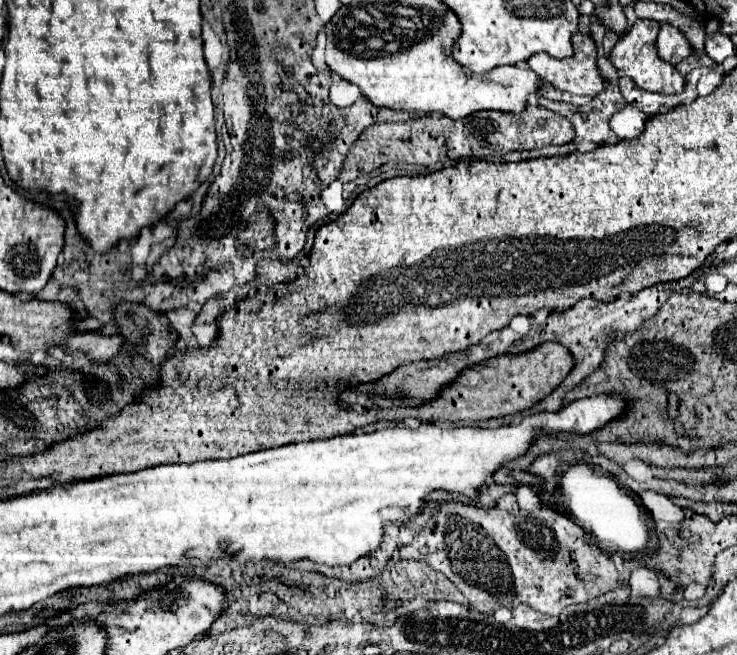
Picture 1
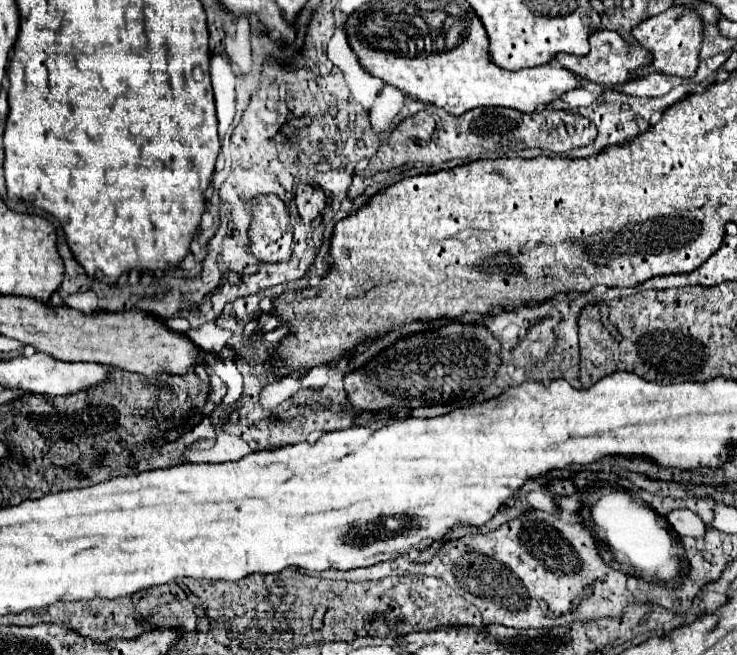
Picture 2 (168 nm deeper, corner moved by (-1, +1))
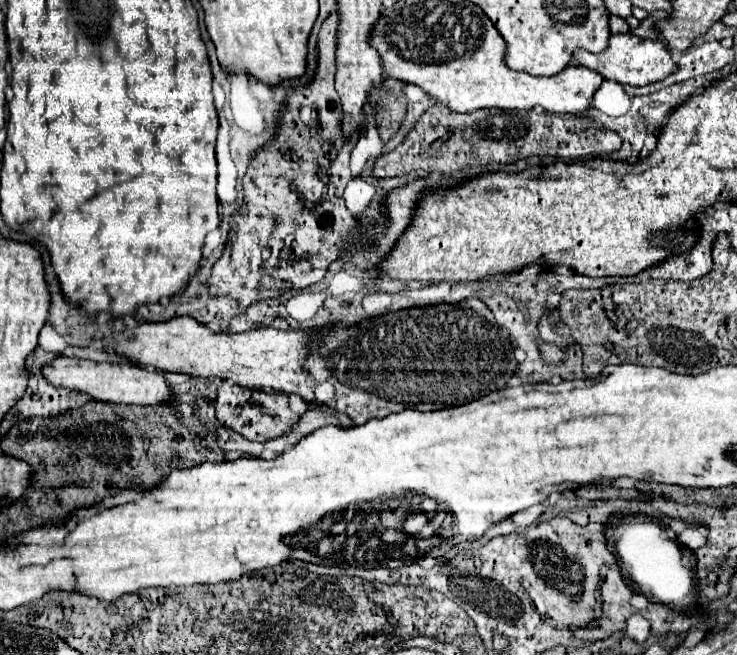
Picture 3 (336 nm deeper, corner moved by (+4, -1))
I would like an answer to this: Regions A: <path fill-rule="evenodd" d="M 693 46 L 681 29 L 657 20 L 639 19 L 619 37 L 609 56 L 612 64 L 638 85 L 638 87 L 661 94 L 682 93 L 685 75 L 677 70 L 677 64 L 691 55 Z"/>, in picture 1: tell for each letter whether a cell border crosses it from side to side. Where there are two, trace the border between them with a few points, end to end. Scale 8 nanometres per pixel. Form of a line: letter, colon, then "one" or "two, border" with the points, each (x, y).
A: two, border (661, 23), (655, 42), (657, 53), (668, 62), (676, 65)

